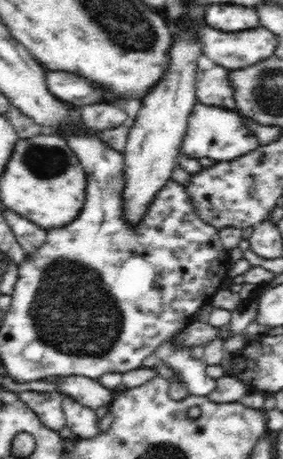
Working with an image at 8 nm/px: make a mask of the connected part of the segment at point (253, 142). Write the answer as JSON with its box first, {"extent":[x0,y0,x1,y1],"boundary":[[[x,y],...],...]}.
{"extent":[180,104,262,161],"boundary":[[[197,104],[188,116],[188,127],[183,137],[180,151],[189,158],[212,158],[216,161],[229,161],[255,150],[262,144],[233,109]]]}

